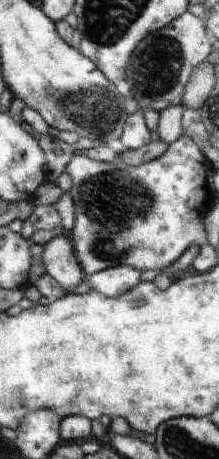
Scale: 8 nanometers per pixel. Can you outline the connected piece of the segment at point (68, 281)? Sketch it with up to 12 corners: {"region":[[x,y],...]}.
{"region":[[62,234],[43,245],[46,272],[74,293],[86,278],[73,242]]}

